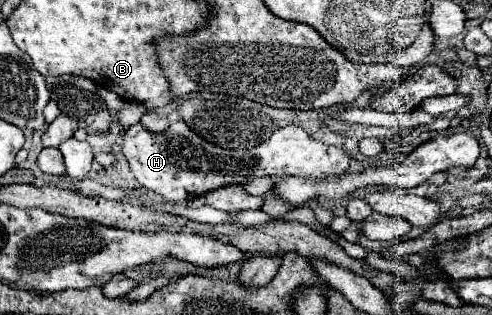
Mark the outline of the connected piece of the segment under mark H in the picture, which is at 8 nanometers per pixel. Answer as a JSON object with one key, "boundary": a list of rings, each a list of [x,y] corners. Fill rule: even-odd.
{"boundary":[[[183,120],[171,124],[163,136],[155,136],[145,130],[141,124],[133,124],[125,130],[123,136],[123,154],[139,180],[141,186],[161,194],[167,202],[181,202],[201,196],[209,190],[229,184],[241,184],[243,180],[253,180],[261,176],[321,176],[321,174],[343,174],[349,170],[351,156],[337,148],[327,146],[311,138],[299,126],[277,128],[267,140],[255,148],[221,148],[199,138],[193,130],[187,128]]]}

